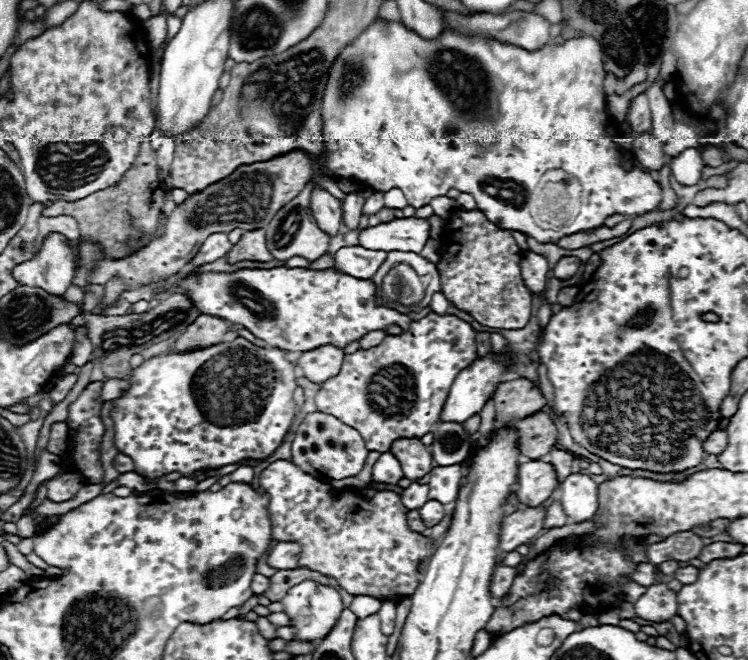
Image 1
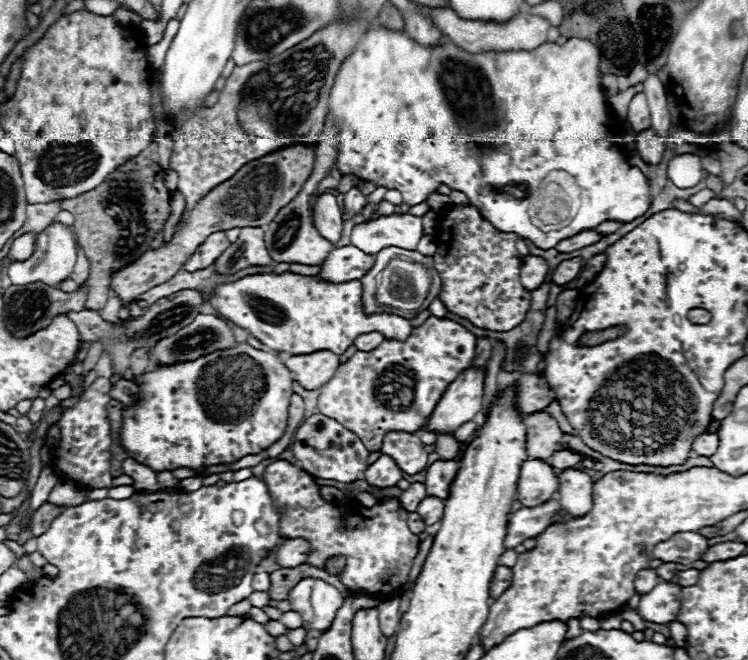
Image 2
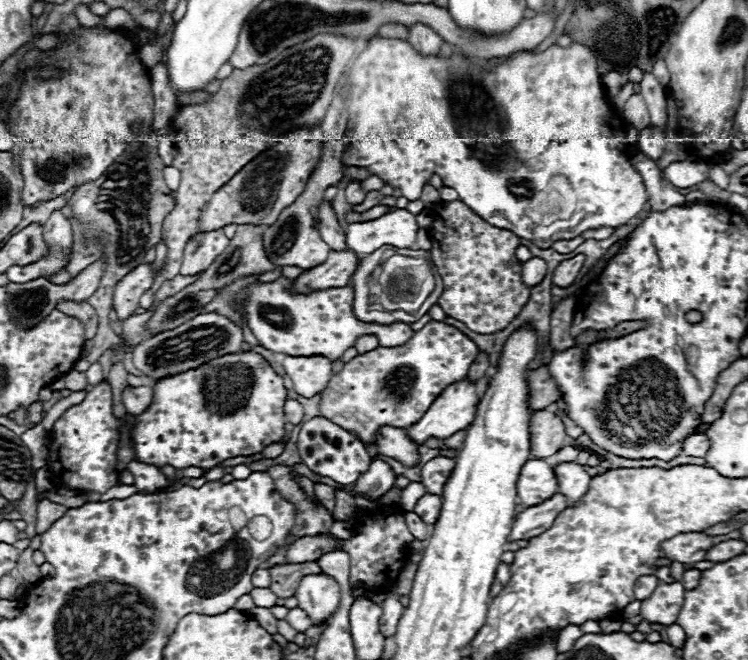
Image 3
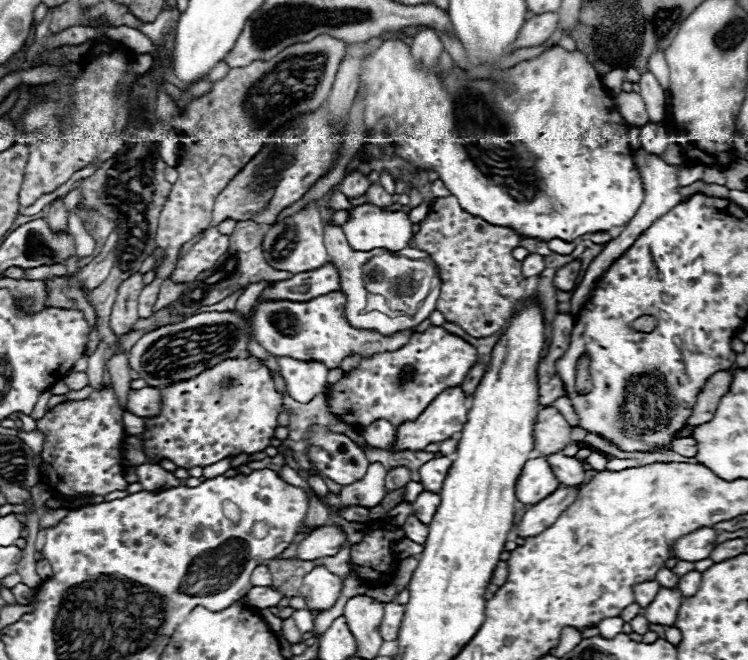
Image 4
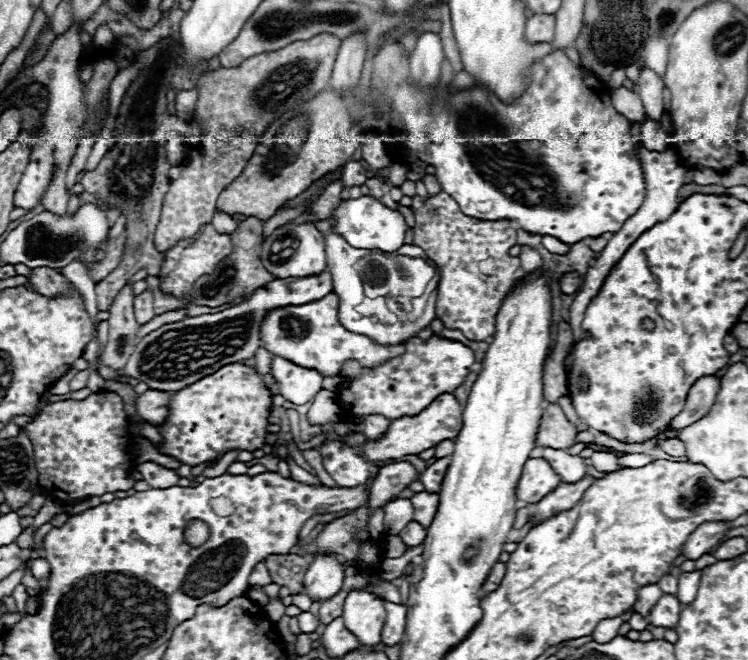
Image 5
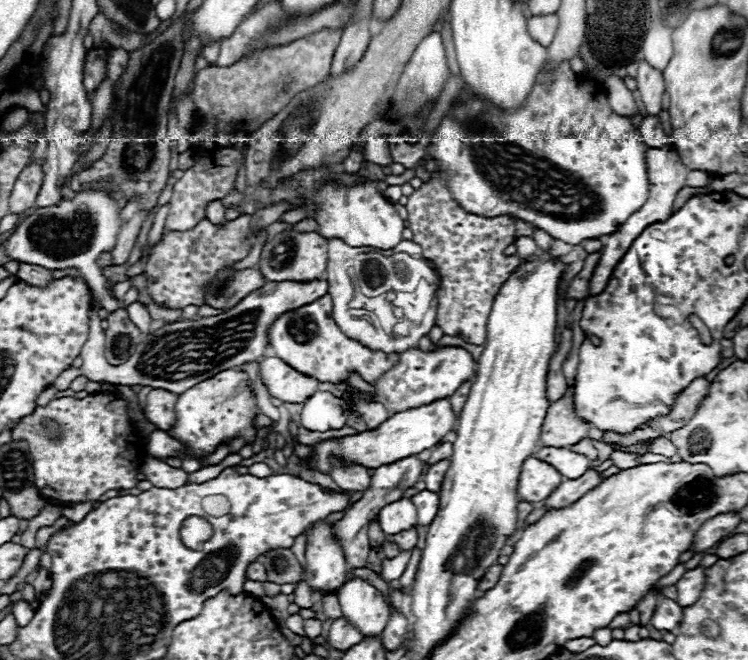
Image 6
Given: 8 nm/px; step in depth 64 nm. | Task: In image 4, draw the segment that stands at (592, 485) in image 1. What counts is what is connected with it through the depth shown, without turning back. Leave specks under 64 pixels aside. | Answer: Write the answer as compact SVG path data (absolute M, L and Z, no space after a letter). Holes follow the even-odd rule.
M556 452L556 454L548 456L548 462L550 462L550 466L552 466L552 470L558 476L558 482L562 486L580 488L584 484L586 470L584 470L584 466L582 466L580 460L568 458L568 456L562 456L560 452Z

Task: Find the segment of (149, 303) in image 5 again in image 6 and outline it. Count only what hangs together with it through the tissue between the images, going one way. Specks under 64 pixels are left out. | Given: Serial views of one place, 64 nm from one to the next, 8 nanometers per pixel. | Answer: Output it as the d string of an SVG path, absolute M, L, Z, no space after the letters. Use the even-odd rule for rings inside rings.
M132 302L128 306L128 312L130 312L130 320L144 332L144 334L150 334L154 330L152 326L152 318L150 318L150 312L148 312L148 306L142 304L142 302Z

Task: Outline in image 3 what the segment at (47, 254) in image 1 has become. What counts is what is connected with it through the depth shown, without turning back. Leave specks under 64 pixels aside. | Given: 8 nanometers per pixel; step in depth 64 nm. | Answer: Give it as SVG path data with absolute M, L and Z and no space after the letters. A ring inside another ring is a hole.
M54 212L50 216L50 220L44 224L44 240L50 248L48 256L44 256L42 260L34 262L34 264L26 264L26 266L10 266L6 270L6 276L10 282L16 284L24 284L36 278L48 278L52 274L56 274L58 270L68 266L70 254L72 254L72 224L68 218L62 216L62 212Z

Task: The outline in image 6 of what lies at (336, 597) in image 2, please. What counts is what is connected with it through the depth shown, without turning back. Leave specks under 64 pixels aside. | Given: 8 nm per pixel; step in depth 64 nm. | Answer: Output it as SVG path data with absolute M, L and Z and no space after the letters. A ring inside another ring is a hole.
M322 520L308 530L306 544L306 576L304 580L314 592L332 594L346 580L348 564L338 542L330 536L330 526Z

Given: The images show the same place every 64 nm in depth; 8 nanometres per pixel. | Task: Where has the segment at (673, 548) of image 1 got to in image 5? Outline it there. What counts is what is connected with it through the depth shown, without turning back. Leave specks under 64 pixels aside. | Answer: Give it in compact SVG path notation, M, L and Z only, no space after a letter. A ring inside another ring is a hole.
M706 522L702 526L698 526L686 540L686 544L682 544L682 556L686 556L688 560L698 560L700 556L712 552L712 548L716 548L722 540L722 536L730 530L728 528L730 522Z

